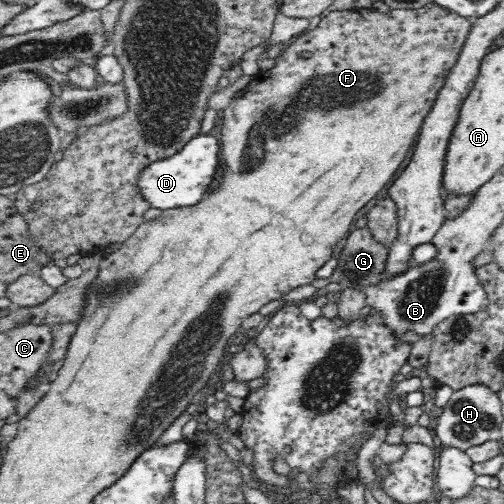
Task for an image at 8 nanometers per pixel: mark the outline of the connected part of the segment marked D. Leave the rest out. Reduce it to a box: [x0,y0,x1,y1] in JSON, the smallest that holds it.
[141,134,222,209]

